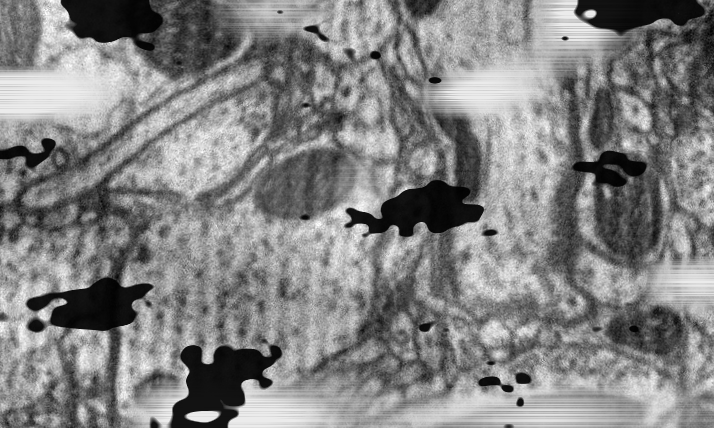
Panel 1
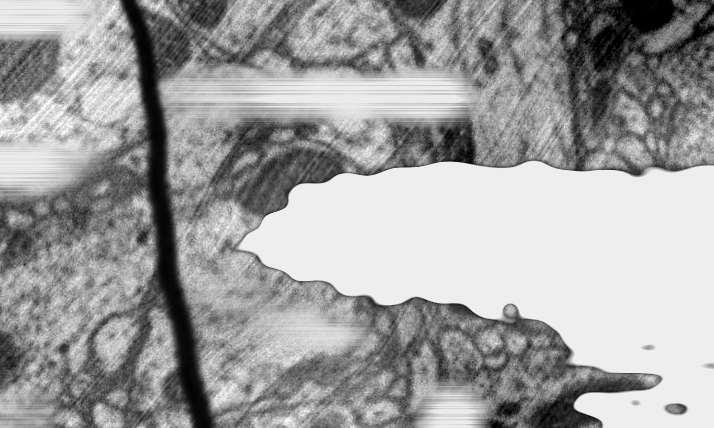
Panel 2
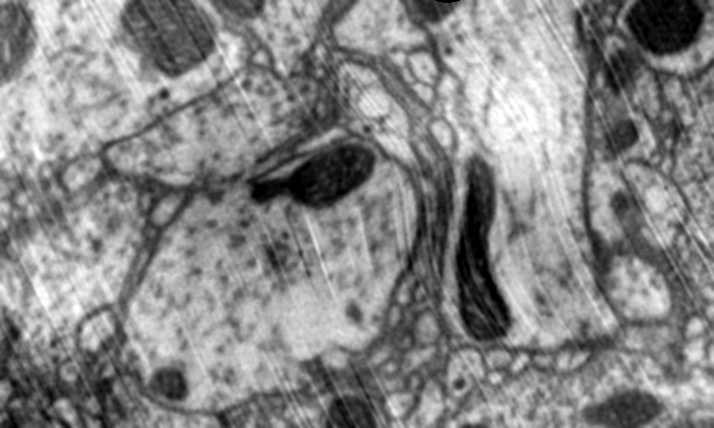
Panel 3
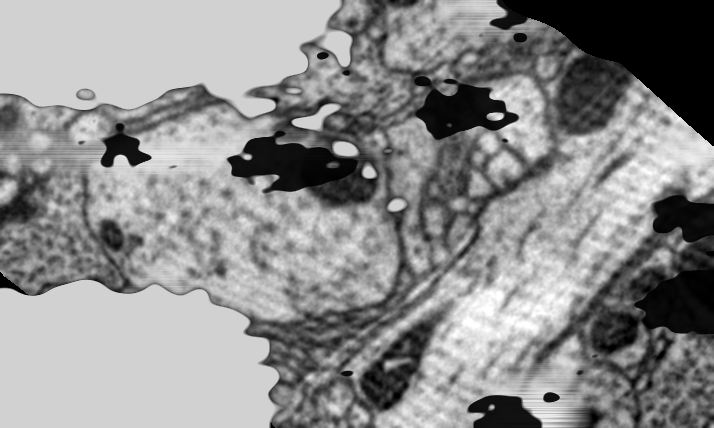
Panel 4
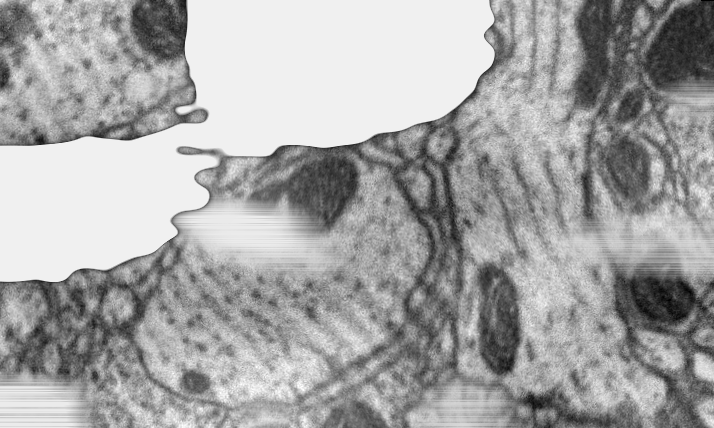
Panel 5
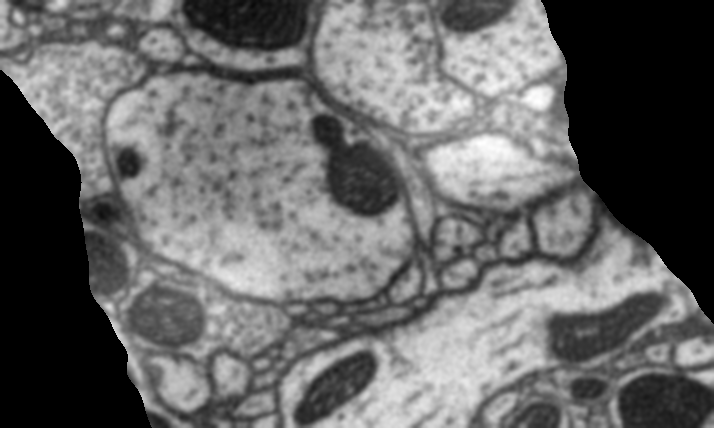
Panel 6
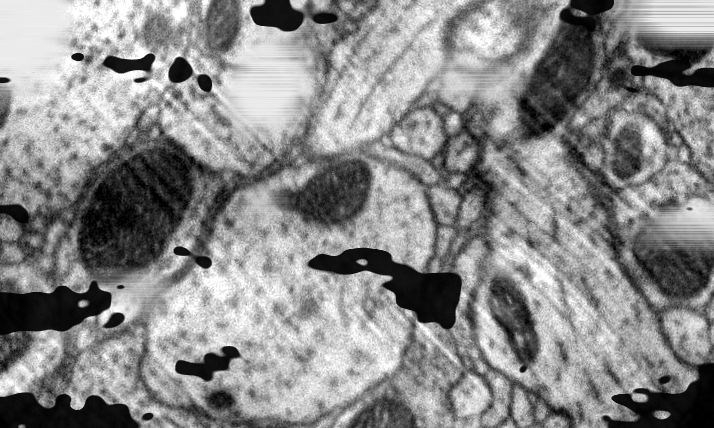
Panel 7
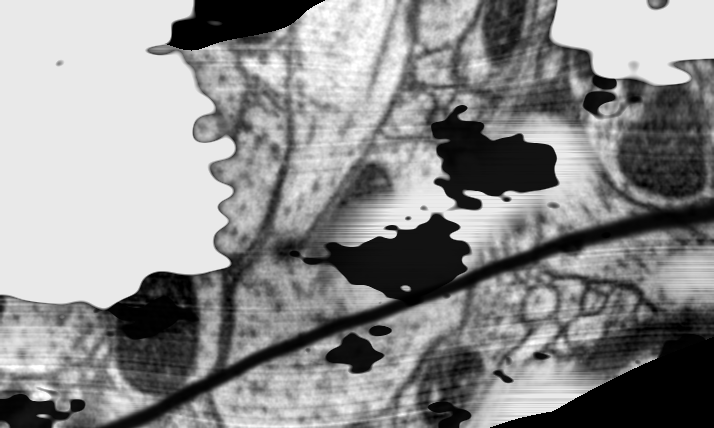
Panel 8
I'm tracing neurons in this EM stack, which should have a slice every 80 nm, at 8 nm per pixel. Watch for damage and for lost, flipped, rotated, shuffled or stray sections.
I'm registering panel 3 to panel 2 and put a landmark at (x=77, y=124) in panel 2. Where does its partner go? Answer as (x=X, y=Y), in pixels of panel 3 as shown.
(x=49, y=118)

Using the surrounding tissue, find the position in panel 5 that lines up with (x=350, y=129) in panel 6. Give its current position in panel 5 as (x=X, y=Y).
(x=278, y=182)

